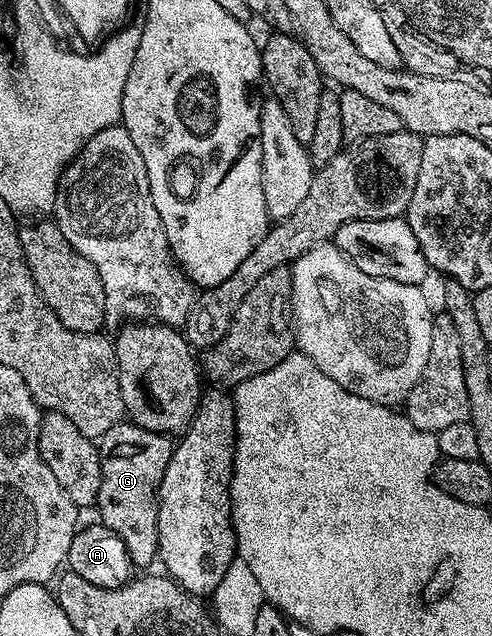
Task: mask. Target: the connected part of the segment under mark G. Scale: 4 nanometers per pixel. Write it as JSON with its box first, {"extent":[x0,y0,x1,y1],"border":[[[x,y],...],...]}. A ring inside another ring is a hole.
{"extent":[95,422,174,570],"border":[[[132,422],[111,426],[111,430],[99,438],[101,481],[95,512],[101,515],[98,516],[100,523],[123,538],[123,546],[127,546],[127,554],[137,570],[148,569],[145,567],[159,556],[157,491],[163,474],[167,474],[167,462],[171,462],[174,447],[174,441],[166,433],[152,432]]]}

